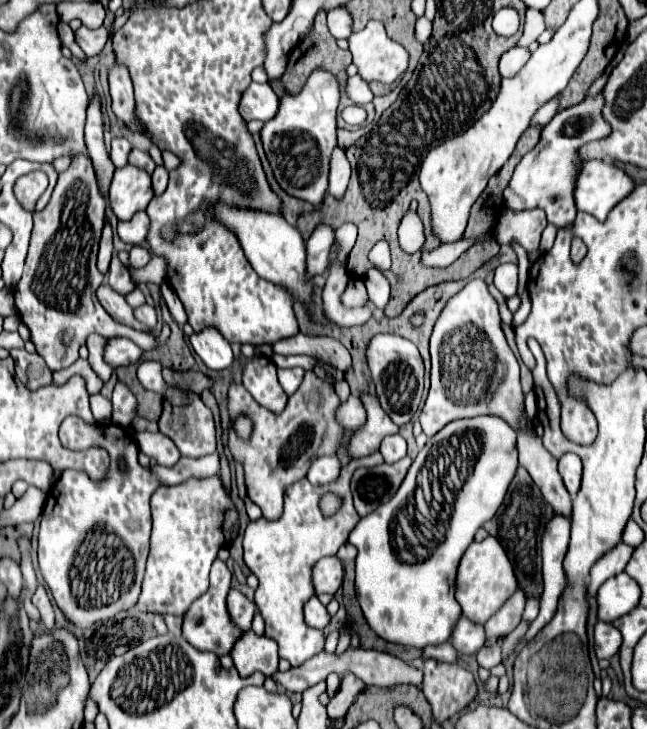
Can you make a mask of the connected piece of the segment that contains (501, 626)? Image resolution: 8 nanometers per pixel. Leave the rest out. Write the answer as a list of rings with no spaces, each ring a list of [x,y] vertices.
[[[516,590],[516,592],[504,602],[504,606],[502,606],[492,618],[488,618],[488,622],[484,624],[486,638],[494,638],[494,636],[500,638],[500,636],[510,634],[510,632],[520,624],[524,604],[526,604],[524,592],[522,592],[522,590]]]

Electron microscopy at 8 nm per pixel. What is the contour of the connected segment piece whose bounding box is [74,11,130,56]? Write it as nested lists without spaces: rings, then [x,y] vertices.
[[[126,11],[119,17],[116,17],[114,23],[109,28],[100,26],[100,28],[96,28],[96,30],[90,30],[90,28],[86,28],[86,26],[80,26],[80,28],[74,32],[74,38],[76,38],[78,46],[82,48],[82,52],[84,52],[86,56],[98,56],[100,50],[104,48],[104,44],[108,42],[114,32],[117,32],[121,26],[124,25],[128,16],[130,16],[130,11]]]

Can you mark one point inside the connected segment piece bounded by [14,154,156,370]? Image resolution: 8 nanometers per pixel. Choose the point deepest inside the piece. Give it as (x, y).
(56, 297)

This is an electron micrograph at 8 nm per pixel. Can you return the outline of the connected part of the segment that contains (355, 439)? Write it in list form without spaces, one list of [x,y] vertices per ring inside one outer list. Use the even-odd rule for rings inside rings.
[[[360,394],[360,400],[366,408],[366,422],[356,428],[348,440],[348,454],[350,458],[364,458],[378,452],[380,442],[388,434],[396,434],[398,426],[390,420],[390,416],[382,410],[376,394]]]

